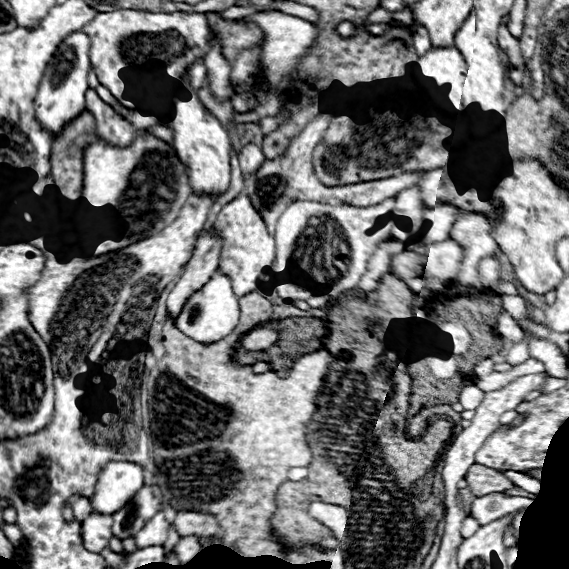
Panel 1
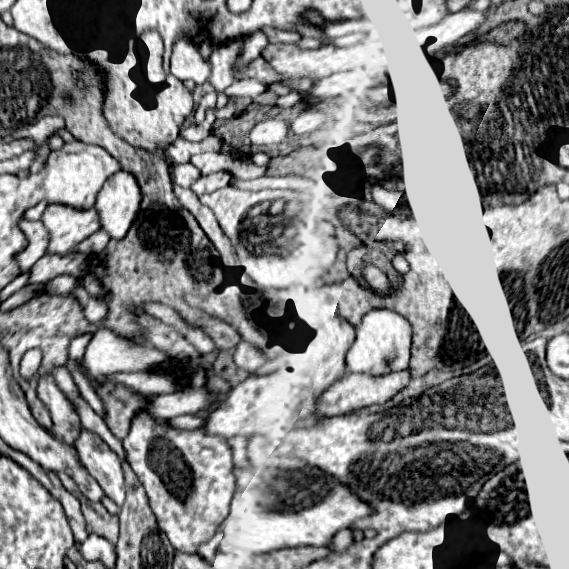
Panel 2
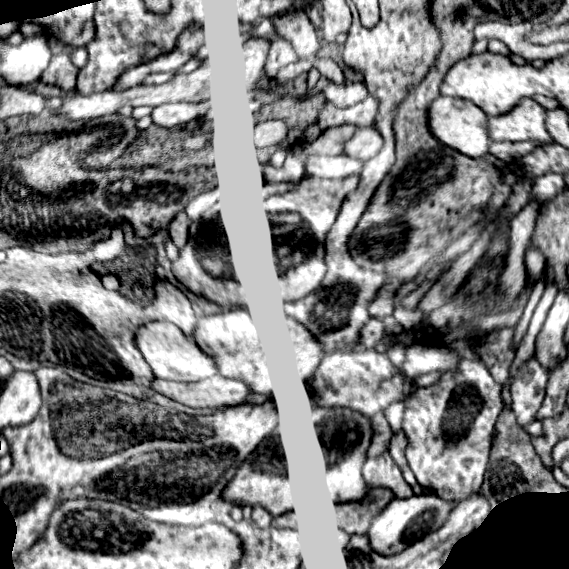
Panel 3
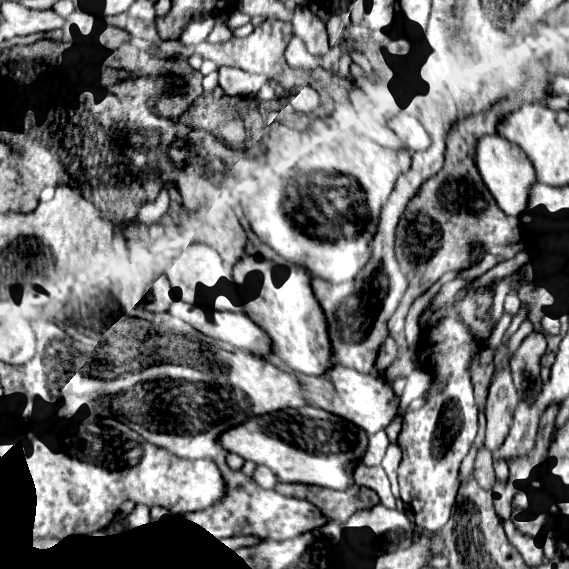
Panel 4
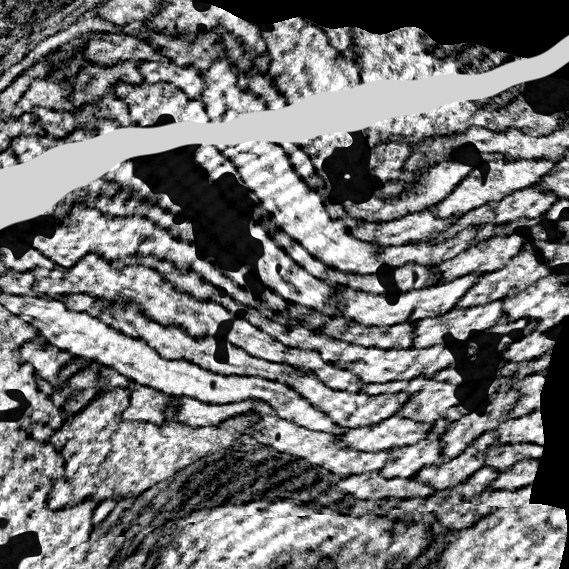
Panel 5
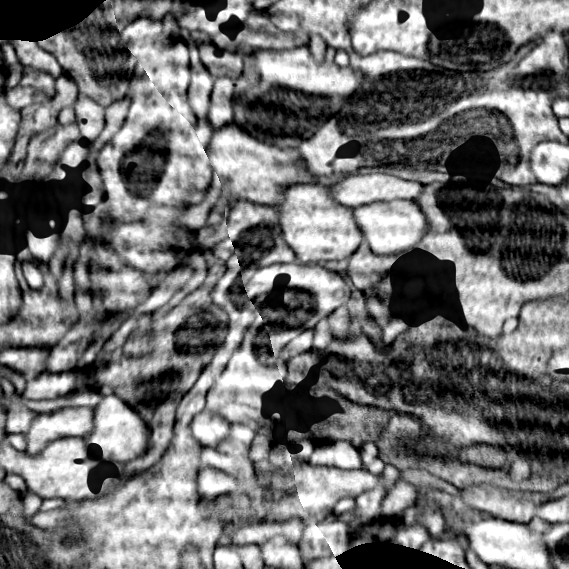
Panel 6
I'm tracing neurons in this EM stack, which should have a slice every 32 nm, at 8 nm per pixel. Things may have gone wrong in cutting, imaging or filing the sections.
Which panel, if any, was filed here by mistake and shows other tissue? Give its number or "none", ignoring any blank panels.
5

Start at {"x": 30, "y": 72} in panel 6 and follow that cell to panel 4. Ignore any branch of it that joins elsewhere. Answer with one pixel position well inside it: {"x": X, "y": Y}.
{"x": 533, "y": 526}

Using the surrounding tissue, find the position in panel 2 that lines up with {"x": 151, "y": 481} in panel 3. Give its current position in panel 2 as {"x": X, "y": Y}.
{"x": 449, "y": 468}

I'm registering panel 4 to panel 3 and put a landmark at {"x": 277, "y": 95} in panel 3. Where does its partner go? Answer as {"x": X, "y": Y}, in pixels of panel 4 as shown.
{"x": 290, "y": 88}

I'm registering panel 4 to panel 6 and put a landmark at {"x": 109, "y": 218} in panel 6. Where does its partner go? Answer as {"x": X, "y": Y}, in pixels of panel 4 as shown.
{"x": 473, "y": 368}

